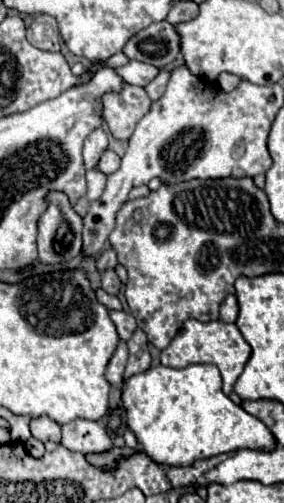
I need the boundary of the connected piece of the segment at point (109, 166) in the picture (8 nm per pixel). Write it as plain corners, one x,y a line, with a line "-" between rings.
106,151
106,153
100,157
98,169
100,169
104,175
114,173
118,167
120,167
120,157
118,157
114,151

